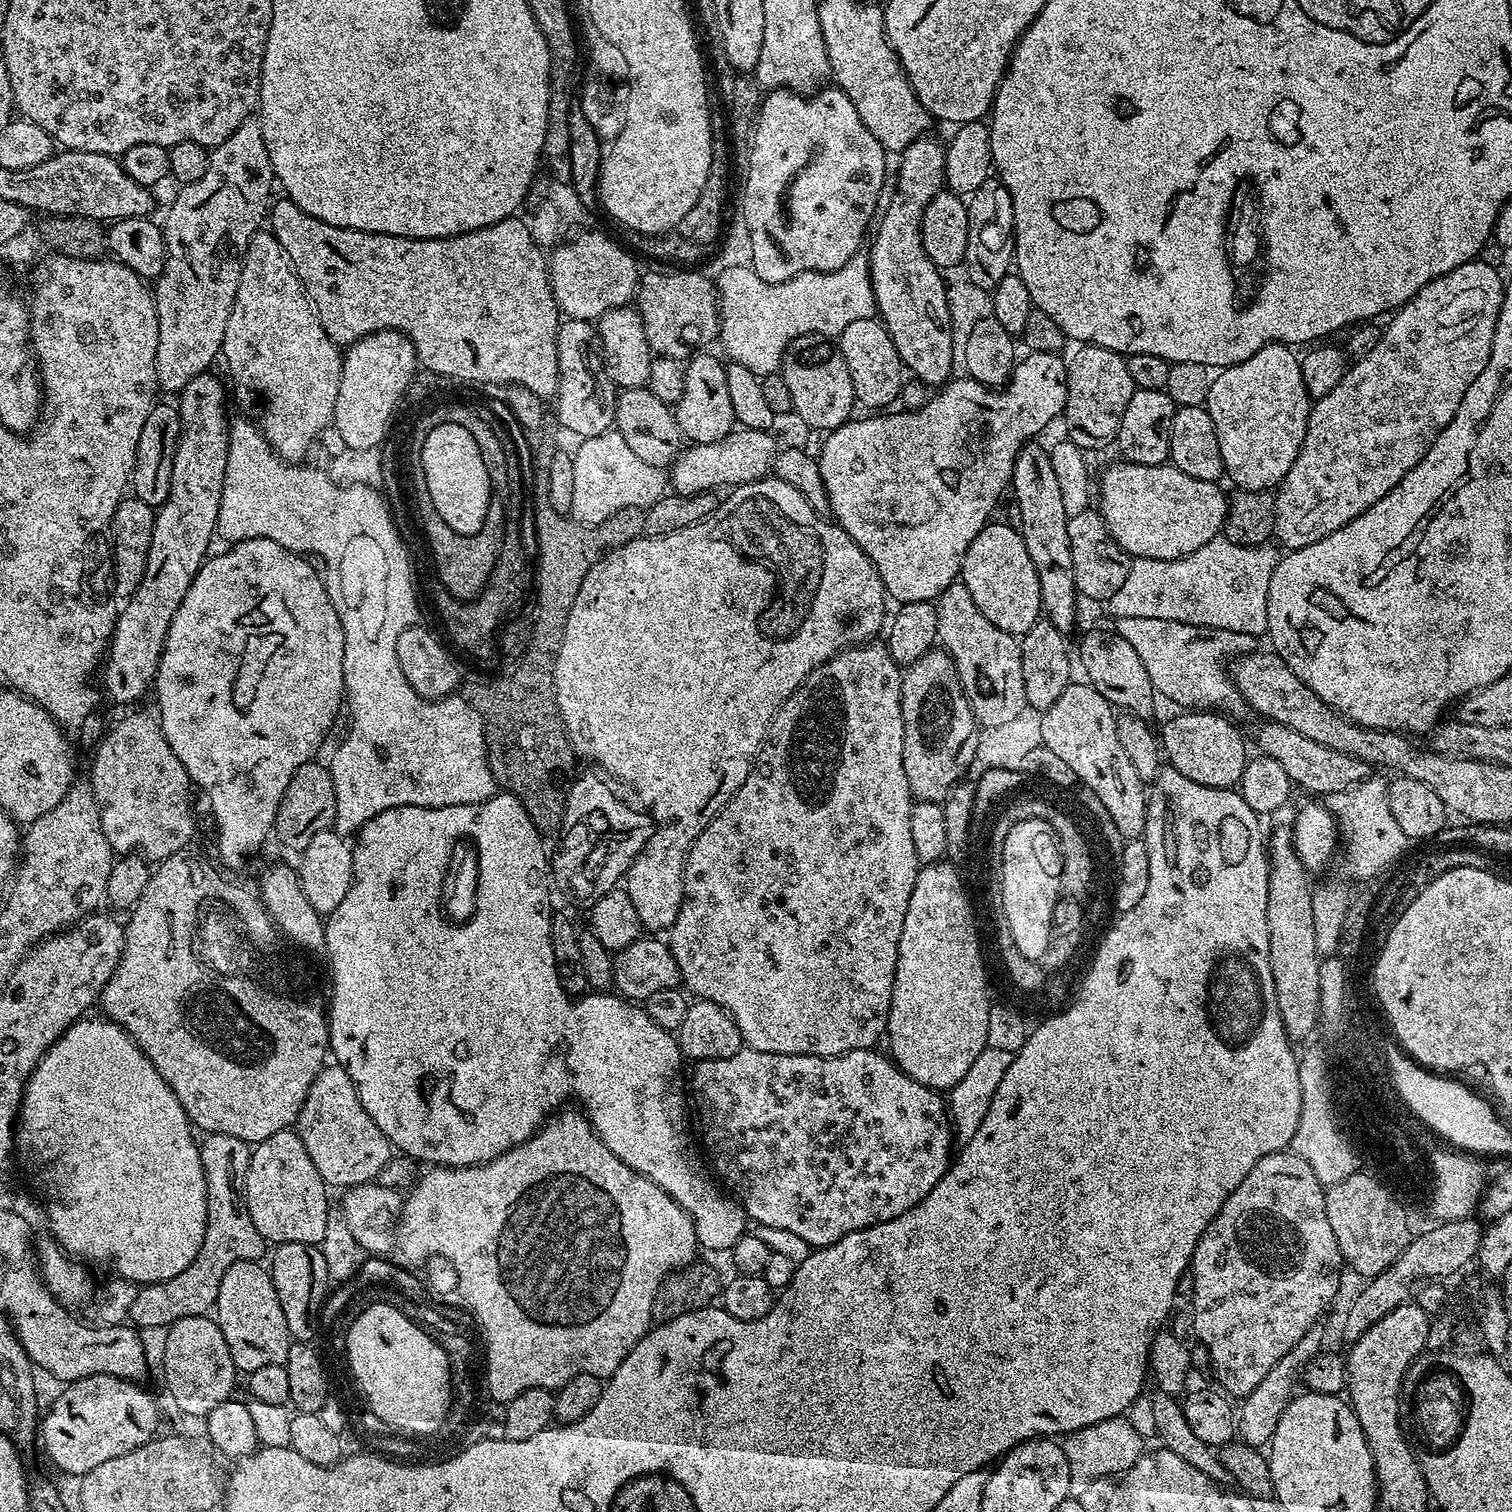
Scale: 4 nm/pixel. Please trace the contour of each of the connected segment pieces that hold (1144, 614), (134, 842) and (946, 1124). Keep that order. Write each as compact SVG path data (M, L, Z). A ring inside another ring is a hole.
M1224 535L1215 536L1206 546L1198 546L1194 554L1186 554L1177 560L1159 560L1158 558L1136 558L1133 559L1130 574L1126 574L1126 582L1118 589L1118 594L1114 594L1106 602L1106 608L1112 611L1113 617L1121 616L1122 618L1166 618L1174 622L1183 624L1192 624L1195 628L1217 628L1218 630L1234 630L1234 634L1250 634L1260 638L1268 631L1268 595L1270 594L1270 578L1274 578L1278 552L1272 549L1268 544L1259 544L1257 548L1250 546L1238 546L1230 542Z
M132 714L124 717L101 742L92 762L90 787L100 805L102 830L110 842L113 853L136 854L152 862L159 862L175 852L189 847L196 832L196 820L192 810L192 783L186 768L166 742L159 721L152 715Z
M744 1046L730 1054L730 1058L702 1060L693 1067L696 1069L690 1072L690 1104L694 1109L695 1123L696 1120L700 1123L700 1132L704 1135L703 1151L710 1161L711 1171L718 1177L719 1183L740 1201L749 1221L762 1226L778 1226L778 1230L790 1230L790 1234L798 1234L809 1249L815 1250L846 1238L846 1234L854 1234L863 1228L890 1222L898 1218L898 1214L906 1214L906 1210L918 1206L922 1198L926 1198L926 1194L938 1186L948 1165L954 1160L954 1125L949 1105L945 1097L944 1100L940 1097L943 1095L937 1089L918 1083L896 1067L885 1053L884 1056L880 1050L871 1048L843 1052L837 1056L807 1056L770 1054Z

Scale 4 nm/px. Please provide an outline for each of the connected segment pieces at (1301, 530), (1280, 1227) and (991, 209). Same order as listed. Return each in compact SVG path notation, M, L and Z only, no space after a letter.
M1477 258L1450 270L1450 274L1422 286L1422 290L1418 290L1418 294L1414 294L1414 298L1407 300L1389 319L1393 320L1389 322L1385 332L1379 333L1376 345L1370 350L1370 354L1359 357L1349 367L1342 382L1338 382L1338 386L1334 386L1334 390L1330 390L1330 394L1326 394L1321 400L1313 403L1310 422L1306 426L1306 438L1302 442L1302 450L1298 450L1298 458L1294 458L1294 466L1290 466L1286 478L1274 492L1276 497L1274 536L1277 541L1280 539L1285 544L1285 549L1310 546L1310 542L1318 542L1322 538L1326 538L1326 534L1334 534L1334 530L1346 526L1351 520L1358 518L1358 514L1370 510L1370 506L1374 506L1374 502L1386 498L1386 494L1390 494L1390 490L1394 490L1394 486L1398 486L1398 482L1402 482L1404 475L1424 457L1426 450L1430 450L1430 446L1438 438L1438 434L1442 434L1442 430L1446 430L1450 418L1454 418L1458 406L1462 406L1462 398L1466 398L1466 390L1470 390L1474 378L1478 378L1478 374L1482 374L1482 370L1486 370L1486 362L1490 362L1494 330L1498 322L1500 307L1504 301L1505 283L1505 277L1500 277L1500 272L1494 265L1487 264L1484 258Z
M1285 1150L1266 1154L1266 1158L1257 1162L1254 1170L1250 1170L1250 1174L1246 1174L1246 1178L1242 1178L1238 1190L1234 1190L1234 1194L1230 1194L1230 1198L1226 1198L1226 1202L1222 1202L1222 1210L1218 1210L1218 1214L1212 1219L1210 1226L1206 1226L1202 1238L1198 1238L1198 1246L1194 1250L1190 1265L1192 1328L1196 1331L1197 1338L1204 1343L1204 1348L1208 1351L1213 1366L1216 1367L1216 1380L1221 1384L1217 1385L1229 1397L1243 1398L1248 1396L1250 1390L1254 1390L1254 1386L1258 1386L1258 1382L1262 1382L1262 1378L1266 1378L1266 1374L1270 1374L1274 1362L1278 1362L1278 1358L1282 1358L1282 1354L1287 1354L1297 1344L1298 1338L1302 1338L1302 1334L1310 1331L1319 1321L1316 1319L1327 1310L1328 1303L1335 1298L1336 1291L1340 1288L1340 1268L1343 1269L1345 1263L1338 1250L1334 1230L1330 1227L1329 1219L1326 1218L1325 1191L1325 1185L1318 1182L1318 1177L1310 1168L1309 1163L1305 1162L1296 1152Z
M989 178L974 190L974 194L967 197L968 205L968 241L966 242L966 254L963 267L978 286L991 290L1002 282L1013 271L1014 257L1016 255L1016 204L1012 201L1012 195L1006 185L999 178Z

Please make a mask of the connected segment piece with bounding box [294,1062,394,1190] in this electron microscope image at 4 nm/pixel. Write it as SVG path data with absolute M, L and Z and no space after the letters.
M335 1062L325 1066L310 1086L294 1131L302 1138L310 1162L318 1166L318 1174L332 1190L351 1190L356 1184L375 1181L378 1172L394 1156L392 1143L378 1130L374 1118L366 1114L350 1074Z

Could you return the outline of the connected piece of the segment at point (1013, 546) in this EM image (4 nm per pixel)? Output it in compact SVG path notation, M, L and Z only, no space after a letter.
M995 522L985 524L966 550L964 561L960 564L959 579L966 586L966 590L970 590L974 606L978 606L978 610L982 610L982 614L986 614L986 618L990 618L990 622L998 626L998 630L1006 630L1010 635L1022 638L1028 633L1030 626L1034 626L1037 620L1041 619L1038 574L1034 570L1034 562L1030 562L1030 554L1026 554L1024 539L1013 525L1011 528L1008 524L995 524Z

